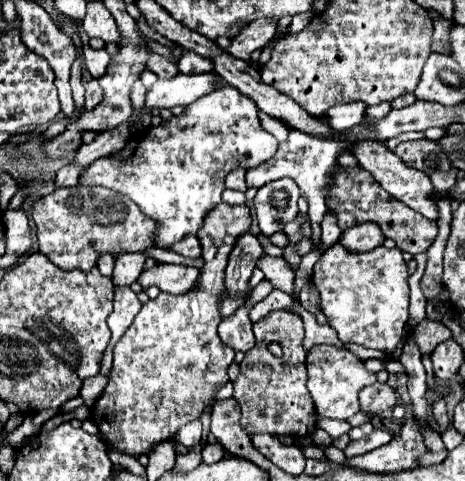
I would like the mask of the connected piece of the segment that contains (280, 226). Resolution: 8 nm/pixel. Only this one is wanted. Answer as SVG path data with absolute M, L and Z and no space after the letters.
M288 178L264 184L258 190L254 198L254 208L262 236L270 238L274 232L284 230L284 224L288 224L288 220L296 218L298 198L300 198L300 188L296 188L296 182Z

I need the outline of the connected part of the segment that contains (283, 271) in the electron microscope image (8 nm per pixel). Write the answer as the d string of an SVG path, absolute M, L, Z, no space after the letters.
M262 256L260 260L258 260L258 268L266 274L266 280L274 286L274 288L278 288L278 290L282 290L282 292L286 292L286 294L294 294L294 272L292 272L292 268L288 268L288 264L284 264L284 258L272 258L272 256Z

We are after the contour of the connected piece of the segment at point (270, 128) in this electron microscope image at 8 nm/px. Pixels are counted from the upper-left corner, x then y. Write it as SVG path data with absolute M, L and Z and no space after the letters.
M258 109L258 117L260 118L262 127L275 136L279 142L286 140L289 134L289 129L283 123L275 118L270 117L260 109Z

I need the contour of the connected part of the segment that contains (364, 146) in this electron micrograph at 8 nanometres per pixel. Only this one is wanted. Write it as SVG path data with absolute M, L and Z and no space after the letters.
M360 140L358 146L352 150L352 154L358 158L360 166L364 170L368 170L374 176L374 180L384 190L388 190L392 196L396 196L396 200L404 202L406 206L410 206L412 210L420 212L428 220L438 220L438 204L436 204L436 200L432 200L434 186L432 186L430 178L424 172L420 172L420 170L404 164L404 160L400 160L394 152L386 150L384 144L374 142L374 140Z

